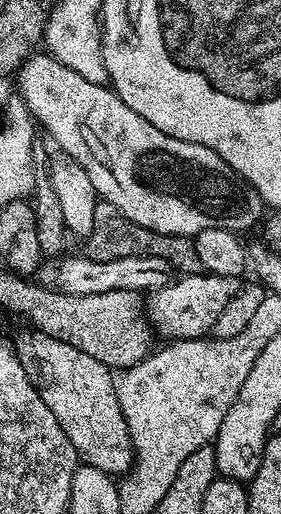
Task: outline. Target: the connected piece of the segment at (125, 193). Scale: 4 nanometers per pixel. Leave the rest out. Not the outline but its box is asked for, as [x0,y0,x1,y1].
[16,51,264,239]

